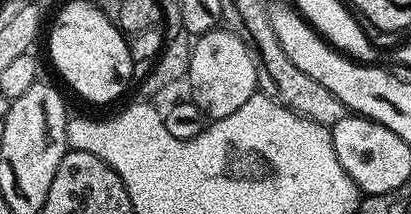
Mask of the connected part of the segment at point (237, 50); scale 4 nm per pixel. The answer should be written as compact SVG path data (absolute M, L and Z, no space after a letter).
M229 27L213 28L193 41L189 99L202 111L203 117L211 121L228 118L228 114L240 110L240 106L259 91L258 74L260 78L260 68L250 45Z

